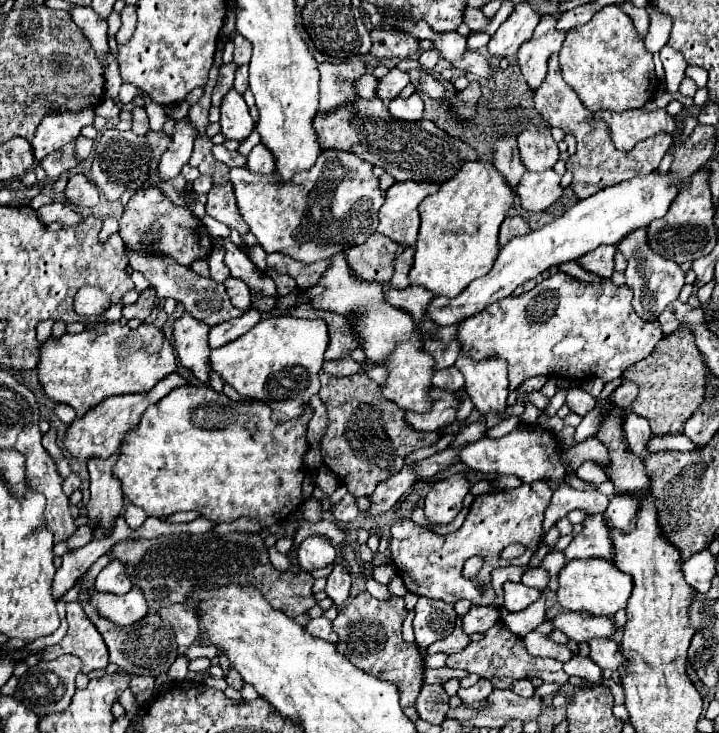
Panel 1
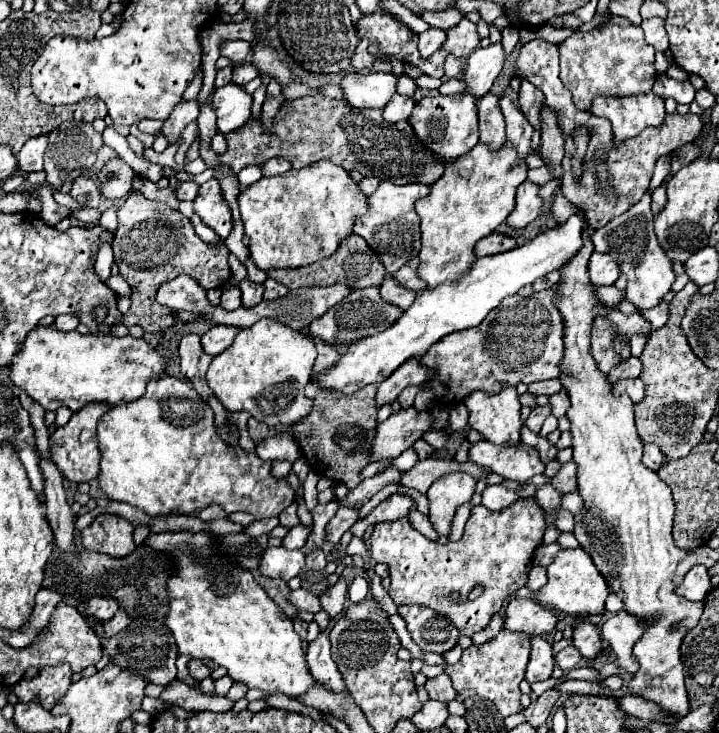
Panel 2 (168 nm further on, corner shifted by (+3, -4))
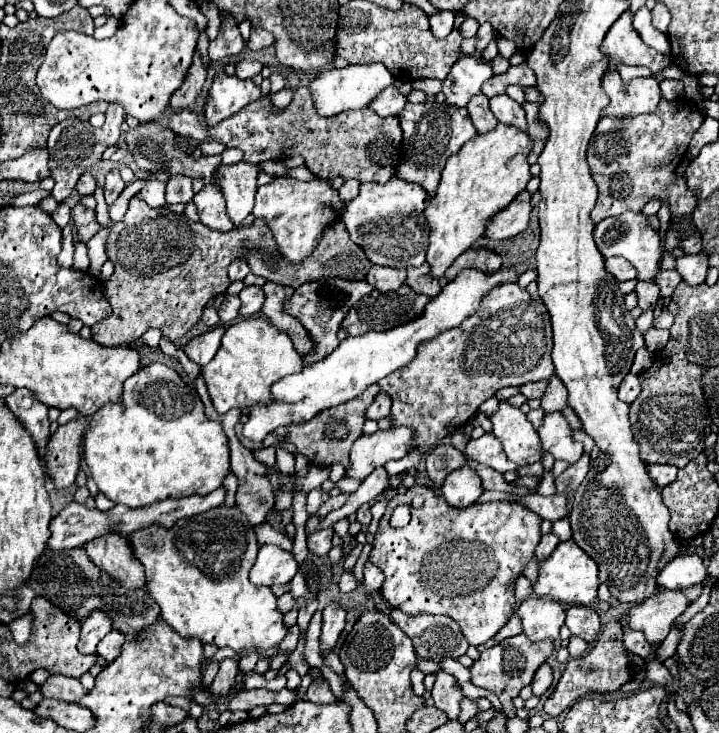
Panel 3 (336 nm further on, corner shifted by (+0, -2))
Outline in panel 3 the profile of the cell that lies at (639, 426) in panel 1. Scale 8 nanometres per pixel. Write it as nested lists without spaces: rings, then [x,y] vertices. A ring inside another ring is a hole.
[[[650,463],[650,465],[648,465],[648,471],[650,471],[652,481],[654,481],[658,487],[664,487],[664,485],[670,485],[670,483],[676,479],[678,467],[662,465],[662,463]]]

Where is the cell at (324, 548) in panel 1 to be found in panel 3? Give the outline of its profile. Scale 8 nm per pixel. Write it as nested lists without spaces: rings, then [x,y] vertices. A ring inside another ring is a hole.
[[[262,545],[258,559],[250,569],[250,581],[258,585],[282,585],[290,583],[298,571],[298,561],[290,551],[280,549],[278,545]]]

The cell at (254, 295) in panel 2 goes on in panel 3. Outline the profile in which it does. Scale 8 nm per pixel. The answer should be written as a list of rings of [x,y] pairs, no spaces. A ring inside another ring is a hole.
[[[250,285],[250,287],[244,287],[240,291],[240,301],[242,301],[242,307],[240,307],[240,315],[242,317],[252,317],[254,313],[258,313],[262,309],[262,303],[264,303],[264,291],[258,287],[258,285]]]

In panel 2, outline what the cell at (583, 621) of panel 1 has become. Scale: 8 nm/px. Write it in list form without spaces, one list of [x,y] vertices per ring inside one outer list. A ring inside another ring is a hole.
[[[623,609],[621,613],[607,619],[605,625],[601,627],[601,637],[611,645],[617,663],[623,667],[627,679],[631,679],[639,671],[639,663],[633,657],[633,645],[643,635],[645,629],[643,623],[645,621]]]

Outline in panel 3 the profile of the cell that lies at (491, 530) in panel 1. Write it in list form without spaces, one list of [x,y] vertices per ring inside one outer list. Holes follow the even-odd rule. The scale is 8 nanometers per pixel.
[[[416,485],[404,495],[396,495],[388,503],[388,509],[374,535],[370,561],[386,575],[382,595],[392,607],[404,611],[406,615],[448,615],[460,625],[468,643],[476,647],[492,639],[516,611],[514,581],[534,557],[536,545],[542,537],[540,523],[542,519],[538,515],[518,503],[492,501],[474,503],[466,509],[454,509],[444,501],[444,497],[438,497],[426,487]],[[416,495],[422,497],[422,505],[414,505]],[[398,505],[408,505],[412,513],[412,521],[404,529],[390,527],[390,515]],[[442,543],[458,543],[458,547],[462,547],[462,543],[466,543],[466,547],[486,547],[486,563],[490,563],[490,571],[486,571],[486,583],[482,583],[482,587],[474,587],[474,591],[470,591],[470,595],[462,595],[462,599],[442,599],[442,595],[434,595],[434,591],[422,583],[422,563],[426,563],[426,555],[430,555],[430,551],[438,551]]]

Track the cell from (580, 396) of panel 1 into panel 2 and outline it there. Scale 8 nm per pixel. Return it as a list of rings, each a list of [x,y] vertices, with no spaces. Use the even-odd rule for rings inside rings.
[[[559,391],[559,393],[555,393],[555,395],[551,395],[549,397],[549,403],[551,403],[551,413],[555,415],[555,417],[565,417],[565,413],[567,413],[567,405],[569,405],[569,397],[567,397],[567,391]]]

